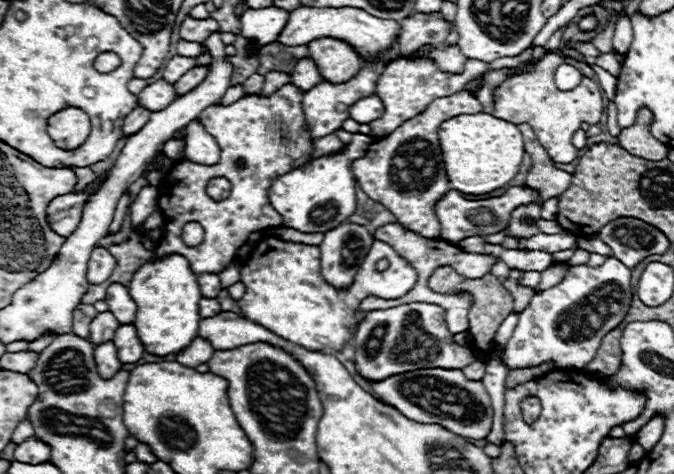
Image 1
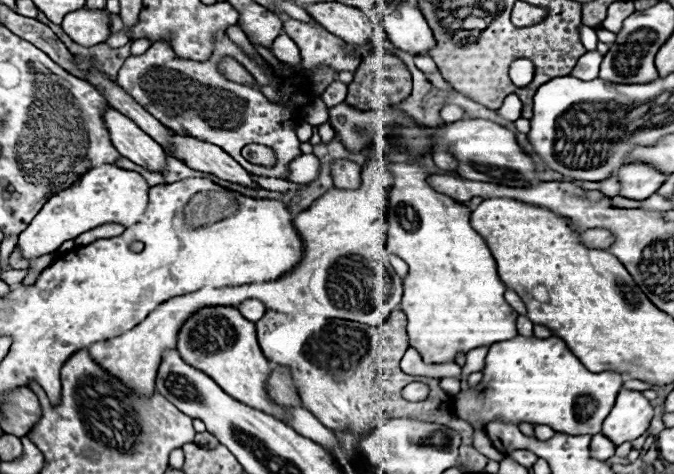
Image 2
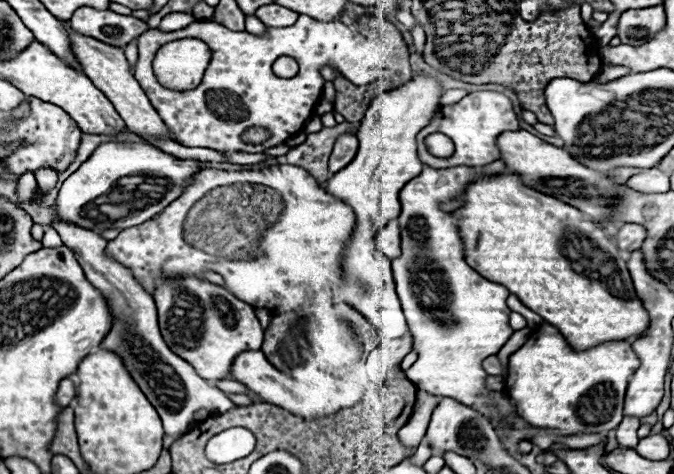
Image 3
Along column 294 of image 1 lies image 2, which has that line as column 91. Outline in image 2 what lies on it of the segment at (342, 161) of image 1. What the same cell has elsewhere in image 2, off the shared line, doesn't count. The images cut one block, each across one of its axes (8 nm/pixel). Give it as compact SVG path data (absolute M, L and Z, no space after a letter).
M100 164L96 168L90 168L70 188L54 194L42 206L38 216L34 216L30 226L18 236L22 256L32 260L42 254L56 252L62 242L74 240L76 236L108 222L130 228L140 220L142 212L148 206L148 190L148 182L138 172L124 170L114 164Z

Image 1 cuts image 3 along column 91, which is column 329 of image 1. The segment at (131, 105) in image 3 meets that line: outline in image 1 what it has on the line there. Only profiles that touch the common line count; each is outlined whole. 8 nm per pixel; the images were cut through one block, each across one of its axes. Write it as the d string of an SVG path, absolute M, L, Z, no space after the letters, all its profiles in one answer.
M320 38L310 42L308 46L310 46L310 56L314 58L324 80L346 82L360 70L362 58L350 44L342 40Z

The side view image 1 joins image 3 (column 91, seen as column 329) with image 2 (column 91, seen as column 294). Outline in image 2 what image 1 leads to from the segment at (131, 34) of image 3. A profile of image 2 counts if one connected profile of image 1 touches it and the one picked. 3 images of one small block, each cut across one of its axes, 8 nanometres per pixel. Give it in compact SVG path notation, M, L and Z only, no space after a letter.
M80 8L64 16L62 28L74 42L96 46L110 36L110 14L106 10Z

